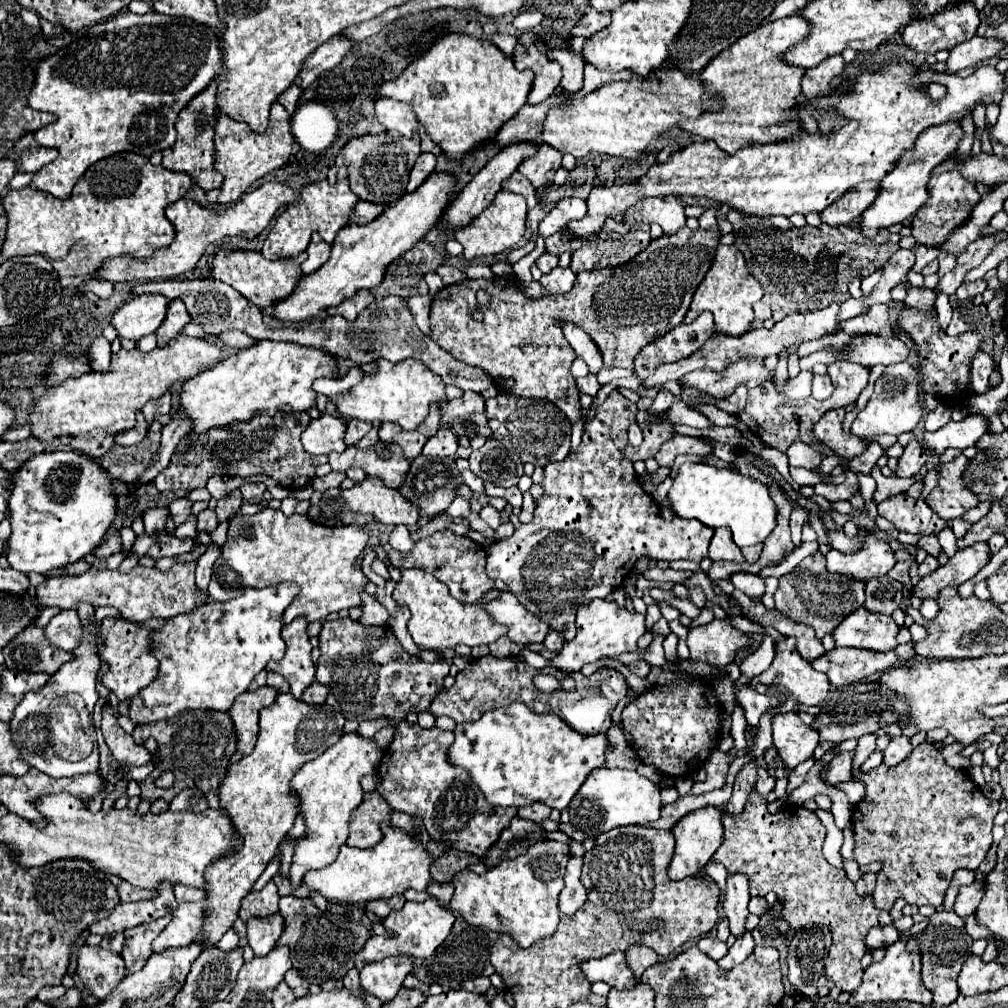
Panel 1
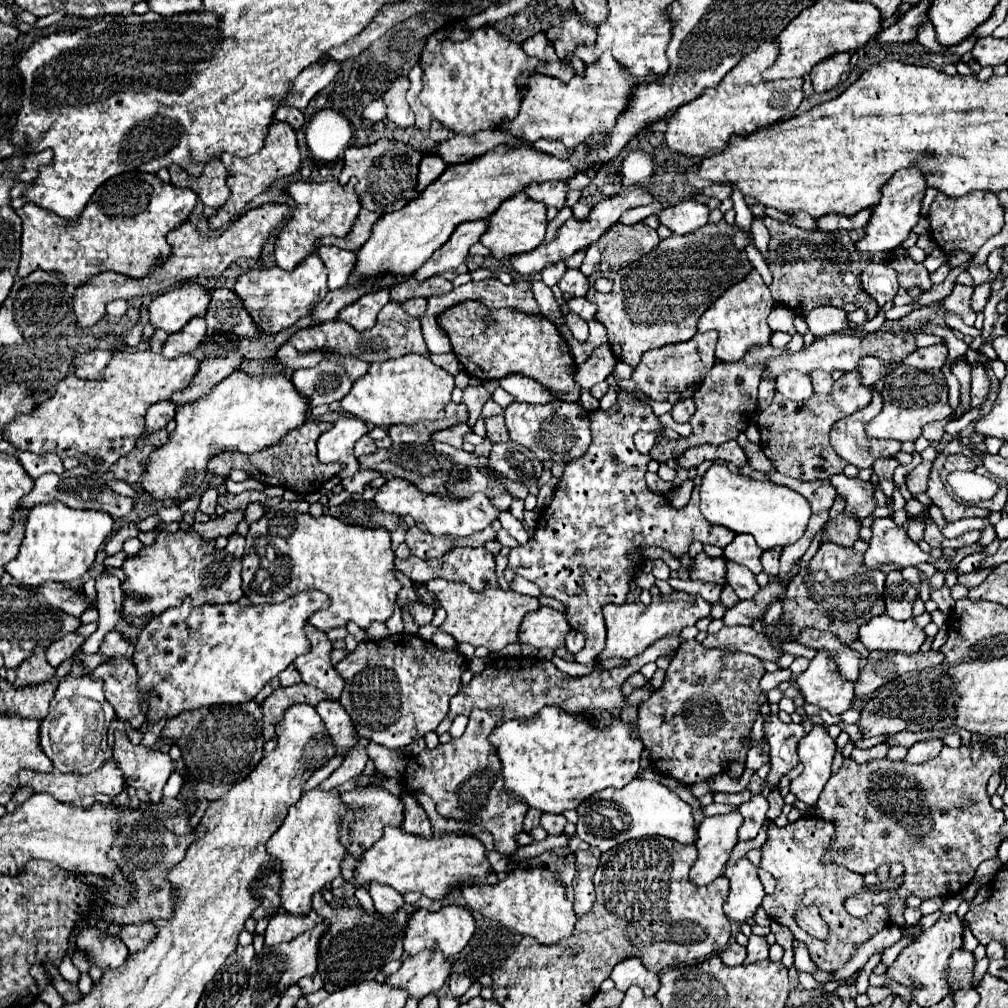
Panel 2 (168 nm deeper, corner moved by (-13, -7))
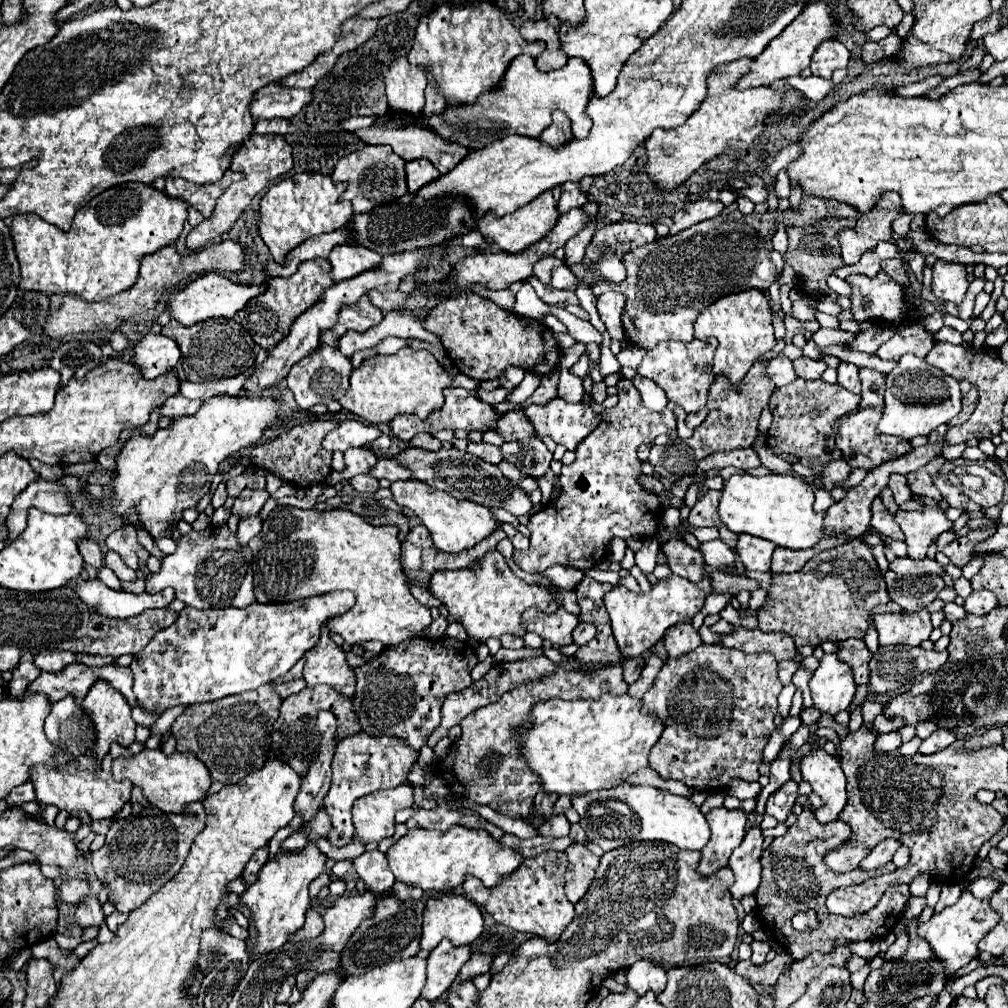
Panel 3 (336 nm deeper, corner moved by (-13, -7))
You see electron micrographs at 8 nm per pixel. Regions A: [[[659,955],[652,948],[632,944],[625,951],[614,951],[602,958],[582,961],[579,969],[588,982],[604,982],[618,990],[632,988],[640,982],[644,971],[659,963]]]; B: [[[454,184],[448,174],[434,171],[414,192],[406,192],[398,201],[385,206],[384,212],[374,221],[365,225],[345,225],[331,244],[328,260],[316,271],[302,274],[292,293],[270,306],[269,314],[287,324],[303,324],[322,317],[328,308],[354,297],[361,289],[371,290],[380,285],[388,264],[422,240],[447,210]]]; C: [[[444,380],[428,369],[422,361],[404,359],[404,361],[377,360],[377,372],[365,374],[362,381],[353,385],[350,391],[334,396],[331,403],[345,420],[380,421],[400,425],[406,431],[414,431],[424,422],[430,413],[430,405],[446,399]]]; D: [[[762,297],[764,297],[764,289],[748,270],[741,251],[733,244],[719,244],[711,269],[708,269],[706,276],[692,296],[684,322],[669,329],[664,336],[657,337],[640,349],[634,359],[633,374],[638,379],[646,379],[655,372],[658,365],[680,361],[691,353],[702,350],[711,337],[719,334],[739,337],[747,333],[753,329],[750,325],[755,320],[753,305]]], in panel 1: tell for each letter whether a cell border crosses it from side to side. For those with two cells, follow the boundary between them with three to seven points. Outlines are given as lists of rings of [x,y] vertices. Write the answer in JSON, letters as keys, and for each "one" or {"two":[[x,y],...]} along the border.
{"A":{"two":[[623,951],[625,962],[637,981]]},"B":"one","C":"one","D":{"two":[[684,322],[690,322],[702,311],[707,310],[712,315],[714,327],[718,334]]}}

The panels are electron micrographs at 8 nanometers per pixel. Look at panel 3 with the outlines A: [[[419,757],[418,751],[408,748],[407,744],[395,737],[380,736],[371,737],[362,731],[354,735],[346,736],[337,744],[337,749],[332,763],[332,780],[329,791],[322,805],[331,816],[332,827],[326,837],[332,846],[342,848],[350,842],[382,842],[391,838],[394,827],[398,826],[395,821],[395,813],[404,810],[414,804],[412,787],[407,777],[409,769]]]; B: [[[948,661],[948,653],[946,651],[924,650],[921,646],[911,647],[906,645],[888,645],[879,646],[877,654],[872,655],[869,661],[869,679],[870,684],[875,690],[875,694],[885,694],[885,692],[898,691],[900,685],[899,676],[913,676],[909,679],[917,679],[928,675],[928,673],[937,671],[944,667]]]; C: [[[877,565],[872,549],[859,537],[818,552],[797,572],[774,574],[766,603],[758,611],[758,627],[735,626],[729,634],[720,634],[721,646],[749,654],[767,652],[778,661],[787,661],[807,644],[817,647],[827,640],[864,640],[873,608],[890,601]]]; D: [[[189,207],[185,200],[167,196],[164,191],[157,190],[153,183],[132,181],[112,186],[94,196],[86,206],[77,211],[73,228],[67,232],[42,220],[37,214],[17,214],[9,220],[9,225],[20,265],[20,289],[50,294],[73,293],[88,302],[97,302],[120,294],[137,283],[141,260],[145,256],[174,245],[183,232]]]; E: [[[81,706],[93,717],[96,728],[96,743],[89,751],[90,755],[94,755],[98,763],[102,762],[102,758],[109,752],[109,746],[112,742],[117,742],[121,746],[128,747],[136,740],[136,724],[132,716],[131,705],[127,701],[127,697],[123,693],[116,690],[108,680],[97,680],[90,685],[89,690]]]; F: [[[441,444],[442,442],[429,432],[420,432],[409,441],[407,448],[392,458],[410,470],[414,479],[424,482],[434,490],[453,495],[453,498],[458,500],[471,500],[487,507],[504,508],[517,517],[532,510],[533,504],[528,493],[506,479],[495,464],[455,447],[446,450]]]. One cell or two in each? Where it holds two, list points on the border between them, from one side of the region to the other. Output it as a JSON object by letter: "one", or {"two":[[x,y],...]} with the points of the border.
{"A":{"two":[[407,783],[400,783],[394,787],[362,795],[352,804],[352,841]]},"B":"one","C":{"two":[[758,626],[766,632],[777,631],[787,635],[797,649]]},"D":"one","E":"one","F":{"two":[[409,445],[422,447],[430,451],[442,448]]}}

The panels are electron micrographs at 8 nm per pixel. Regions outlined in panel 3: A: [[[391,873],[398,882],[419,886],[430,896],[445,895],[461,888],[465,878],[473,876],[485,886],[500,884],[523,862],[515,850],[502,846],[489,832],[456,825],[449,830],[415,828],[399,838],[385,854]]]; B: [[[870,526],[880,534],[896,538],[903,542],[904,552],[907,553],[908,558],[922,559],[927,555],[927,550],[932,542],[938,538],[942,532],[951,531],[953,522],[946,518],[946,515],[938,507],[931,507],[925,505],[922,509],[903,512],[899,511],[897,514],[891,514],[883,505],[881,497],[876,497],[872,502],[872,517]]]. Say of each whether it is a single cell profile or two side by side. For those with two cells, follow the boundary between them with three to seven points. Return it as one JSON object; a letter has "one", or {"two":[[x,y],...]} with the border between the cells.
{"A":"one","B":{"two":[[894,515],[894,522],[900,528],[903,541]]}}

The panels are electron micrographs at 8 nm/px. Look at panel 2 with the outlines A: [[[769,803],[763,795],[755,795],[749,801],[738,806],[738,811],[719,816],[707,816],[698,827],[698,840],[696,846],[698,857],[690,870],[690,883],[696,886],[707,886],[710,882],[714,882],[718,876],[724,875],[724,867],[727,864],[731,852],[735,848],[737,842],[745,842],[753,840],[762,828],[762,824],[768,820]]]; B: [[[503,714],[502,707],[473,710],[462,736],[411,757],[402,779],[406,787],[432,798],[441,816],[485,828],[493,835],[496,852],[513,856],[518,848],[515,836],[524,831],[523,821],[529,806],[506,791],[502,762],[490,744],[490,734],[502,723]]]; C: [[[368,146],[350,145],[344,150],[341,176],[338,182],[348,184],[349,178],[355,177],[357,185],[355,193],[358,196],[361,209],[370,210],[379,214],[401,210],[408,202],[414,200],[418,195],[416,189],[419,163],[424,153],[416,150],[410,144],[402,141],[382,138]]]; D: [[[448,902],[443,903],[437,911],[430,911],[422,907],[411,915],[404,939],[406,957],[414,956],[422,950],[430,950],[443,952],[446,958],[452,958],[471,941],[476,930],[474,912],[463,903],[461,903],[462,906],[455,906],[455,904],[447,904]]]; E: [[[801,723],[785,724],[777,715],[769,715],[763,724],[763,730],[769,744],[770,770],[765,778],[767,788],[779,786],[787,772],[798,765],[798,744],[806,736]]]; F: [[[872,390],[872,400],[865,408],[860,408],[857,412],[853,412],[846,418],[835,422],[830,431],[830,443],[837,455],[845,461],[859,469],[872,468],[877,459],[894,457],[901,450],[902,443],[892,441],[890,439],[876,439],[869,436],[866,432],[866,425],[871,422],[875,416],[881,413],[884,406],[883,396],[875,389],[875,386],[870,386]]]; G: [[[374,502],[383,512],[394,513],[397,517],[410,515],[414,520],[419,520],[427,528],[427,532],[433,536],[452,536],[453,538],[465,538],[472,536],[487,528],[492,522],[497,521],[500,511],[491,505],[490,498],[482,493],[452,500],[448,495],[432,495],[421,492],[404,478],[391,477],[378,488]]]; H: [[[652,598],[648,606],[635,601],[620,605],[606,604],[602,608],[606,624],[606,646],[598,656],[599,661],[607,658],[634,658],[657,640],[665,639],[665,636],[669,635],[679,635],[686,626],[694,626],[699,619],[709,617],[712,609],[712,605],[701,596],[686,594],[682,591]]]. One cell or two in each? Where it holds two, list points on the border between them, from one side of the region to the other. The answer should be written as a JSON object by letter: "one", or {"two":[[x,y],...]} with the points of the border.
{"A":{"two":[[738,811],[743,819],[739,826],[738,840]]},"B":"one","C":"one","D":"one","E":"one","F":"one","G":"one","H":"one"}

